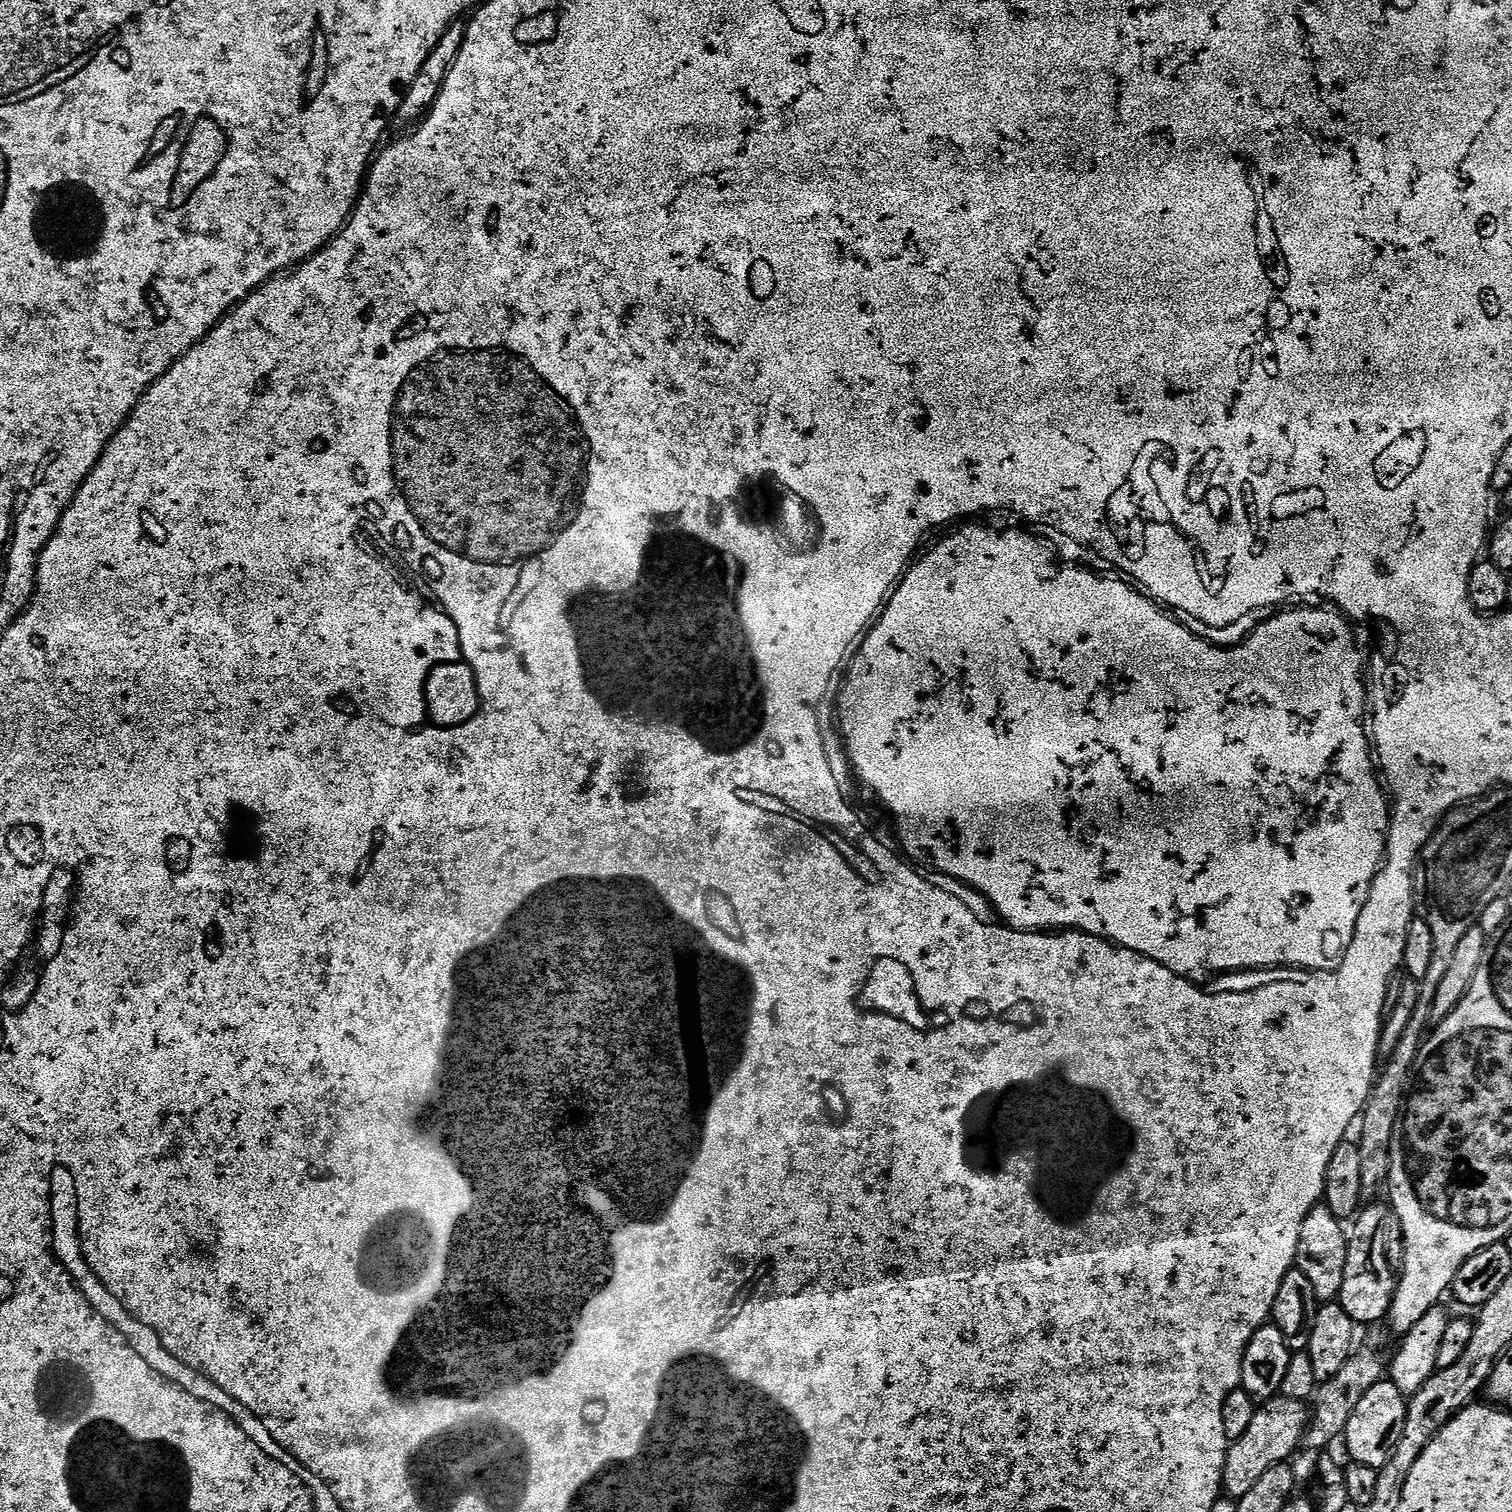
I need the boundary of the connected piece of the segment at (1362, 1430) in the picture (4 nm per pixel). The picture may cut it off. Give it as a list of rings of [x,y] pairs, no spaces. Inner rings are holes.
[[[1385,1378],[1362,1394],[1362,1402],[1358,1402],[1354,1408],[1342,1440],[1348,1443],[1348,1452],[1355,1463],[1379,1470],[1386,1466],[1386,1462],[1390,1462],[1407,1421],[1408,1400],[1390,1379]]]

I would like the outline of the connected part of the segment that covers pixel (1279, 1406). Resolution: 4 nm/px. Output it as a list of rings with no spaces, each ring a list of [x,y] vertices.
[[[1283,1395],[1263,1401],[1257,1407],[1254,1422],[1250,1422],[1246,1434],[1242,1434],[1242,1438],[1233,1440],[1228,1445],[1223,1491],[1232,1498],[1250,1494],[1250,1490],[1254,1490],[1262,1474],[1266,1474],[1274,1466],[1291,1461],[1290,1458],[1295,1454],[1296,1447],[1298,1449],[1301,1447],[1309,1423],[1310,1408],[1305,1401]]]

